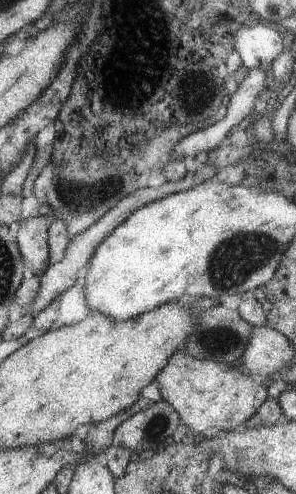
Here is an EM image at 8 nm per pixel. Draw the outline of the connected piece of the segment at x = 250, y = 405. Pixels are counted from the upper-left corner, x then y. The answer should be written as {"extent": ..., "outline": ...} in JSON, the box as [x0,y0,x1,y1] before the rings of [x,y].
{"extent":[155,351,267,434],"outline":[[[182,351],[173,352],[155,379],[163,398],[177,414],[181,425],[189,432],[207,434],[215,427],[233,431],[245,423],[267,399],[267,387],[235,365],[196,359]]]}

